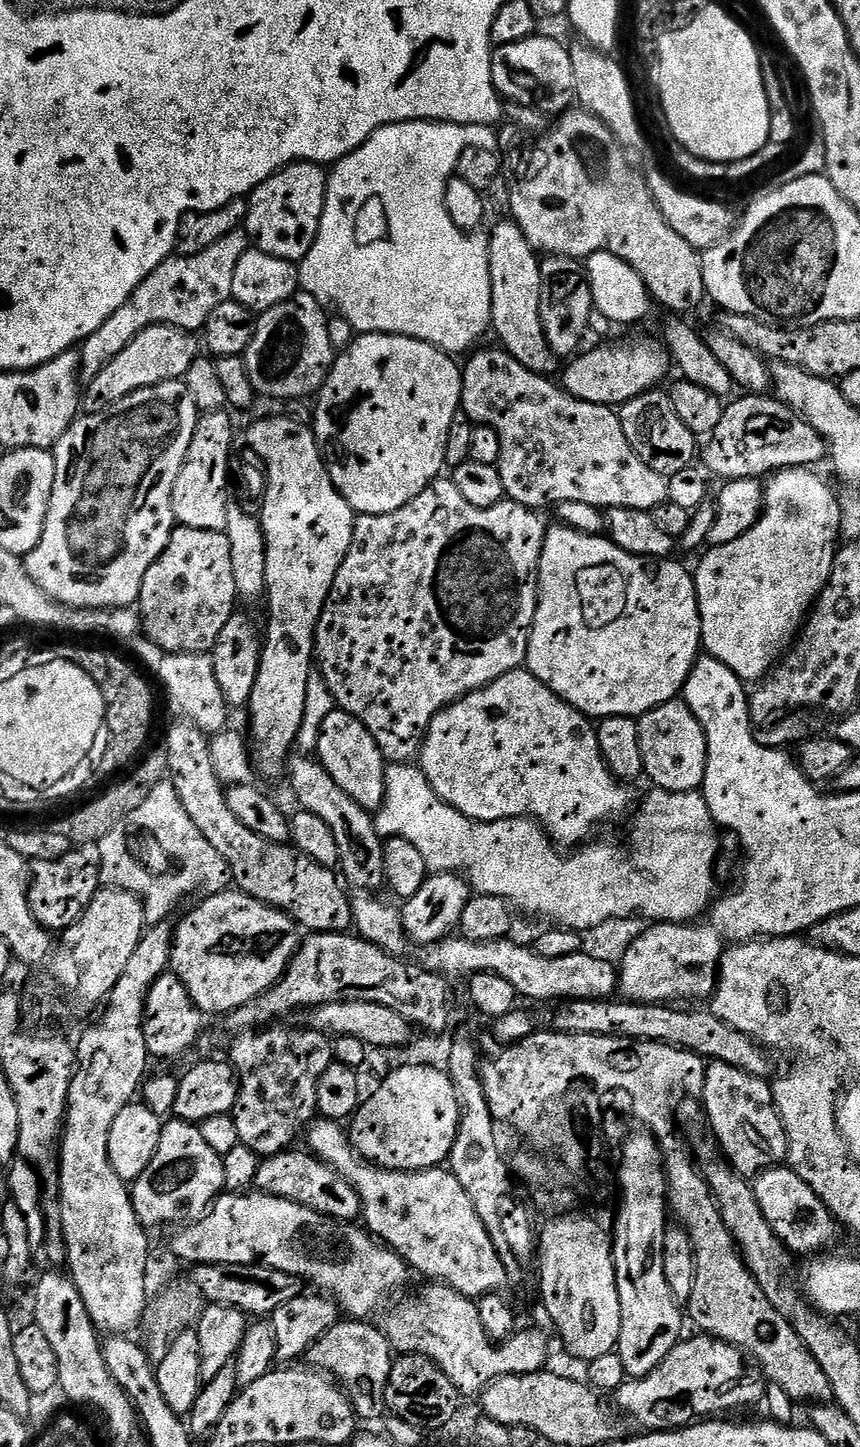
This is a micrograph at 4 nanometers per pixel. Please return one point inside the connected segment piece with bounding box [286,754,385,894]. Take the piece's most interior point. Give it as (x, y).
(360, 847)

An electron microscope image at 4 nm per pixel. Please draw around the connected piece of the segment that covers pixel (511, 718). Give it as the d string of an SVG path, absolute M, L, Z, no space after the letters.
M527 670L502 674L502 678L490 682L484 688L474 690L448 708L442 709L430 722L428 732L424 735L418 753L418 767L424 772L424 777L428 779L430 786L438 794L438 798L444 800L450 806L454 806L454 810L466 814L466 818L474 818L482 822L494 822L495 820L526 816L530 820L539 822L544 831L551 836L552 843L564 850L572 850L583 845L591 837L588 835L603 820L608 820L611 816L622 815L627 810L628 803L632 800L631 794L628 793L629 785L617 780L616 775L608 769L608 763L604 761L604 755L600 749L600 738L593 721L574 706L567 704L561 696L554 694L554 690L550 690L534 673Z

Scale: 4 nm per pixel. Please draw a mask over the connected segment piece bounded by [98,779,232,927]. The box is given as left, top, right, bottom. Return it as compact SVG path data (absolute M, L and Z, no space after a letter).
M169 779L154 786L146 801L142 802L133 814L122 818L118 825L110 830L110 834L106 834L106 838L100 840L98 851L100 851L98 867L101 885L120 888L139 897L143 902L144 921L149 927L165 923L170 918L168 917L170 912L188 894L199 889L202 894L212 895L225 891L232 882L228 863L191 821L186 808L182 806L181 799L178 798L177 790Z

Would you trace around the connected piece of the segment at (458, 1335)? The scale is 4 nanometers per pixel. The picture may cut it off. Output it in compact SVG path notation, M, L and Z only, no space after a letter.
M443 1282L425 1283L420 1296L404 1300L384 1316L382 1331L400 1354L425 1356L433 1360L454 1382L461 1397L479 1397L490 1382L503 1376L521 1376L541 1371L548 1360L549 1337L543 1331L517 1331L509 1340L499 1344L486 1334L482 1318L478 1318L477 1301L471 1296L458 1294Z

